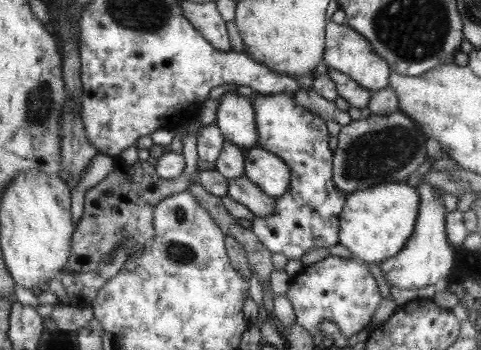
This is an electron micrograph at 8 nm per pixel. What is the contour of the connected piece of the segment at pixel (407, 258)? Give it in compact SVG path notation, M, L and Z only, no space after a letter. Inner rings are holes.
M419 182L416 188L419 191L420 205L415 231L399 253L387 260L381 260L378 264L388 285L397 289L424 288L439 283L439 279L443 279L453 265L453 253L447 245L448 237L445 237L447 219L443 215L443 205L439 203L437 193L429 184Z

